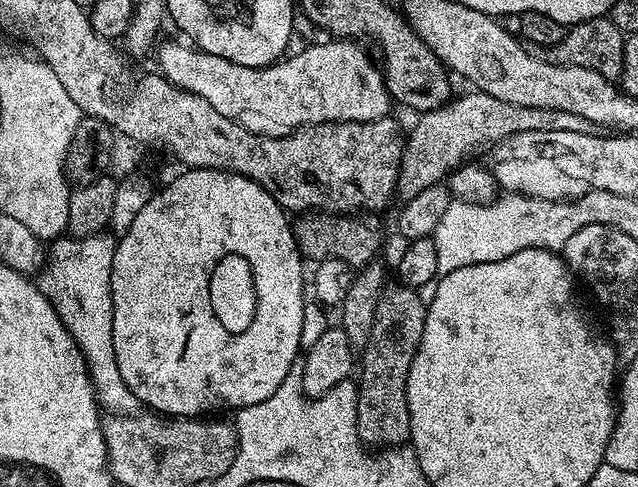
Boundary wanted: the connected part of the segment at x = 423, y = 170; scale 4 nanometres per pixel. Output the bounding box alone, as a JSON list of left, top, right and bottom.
[396,90,594,201]

